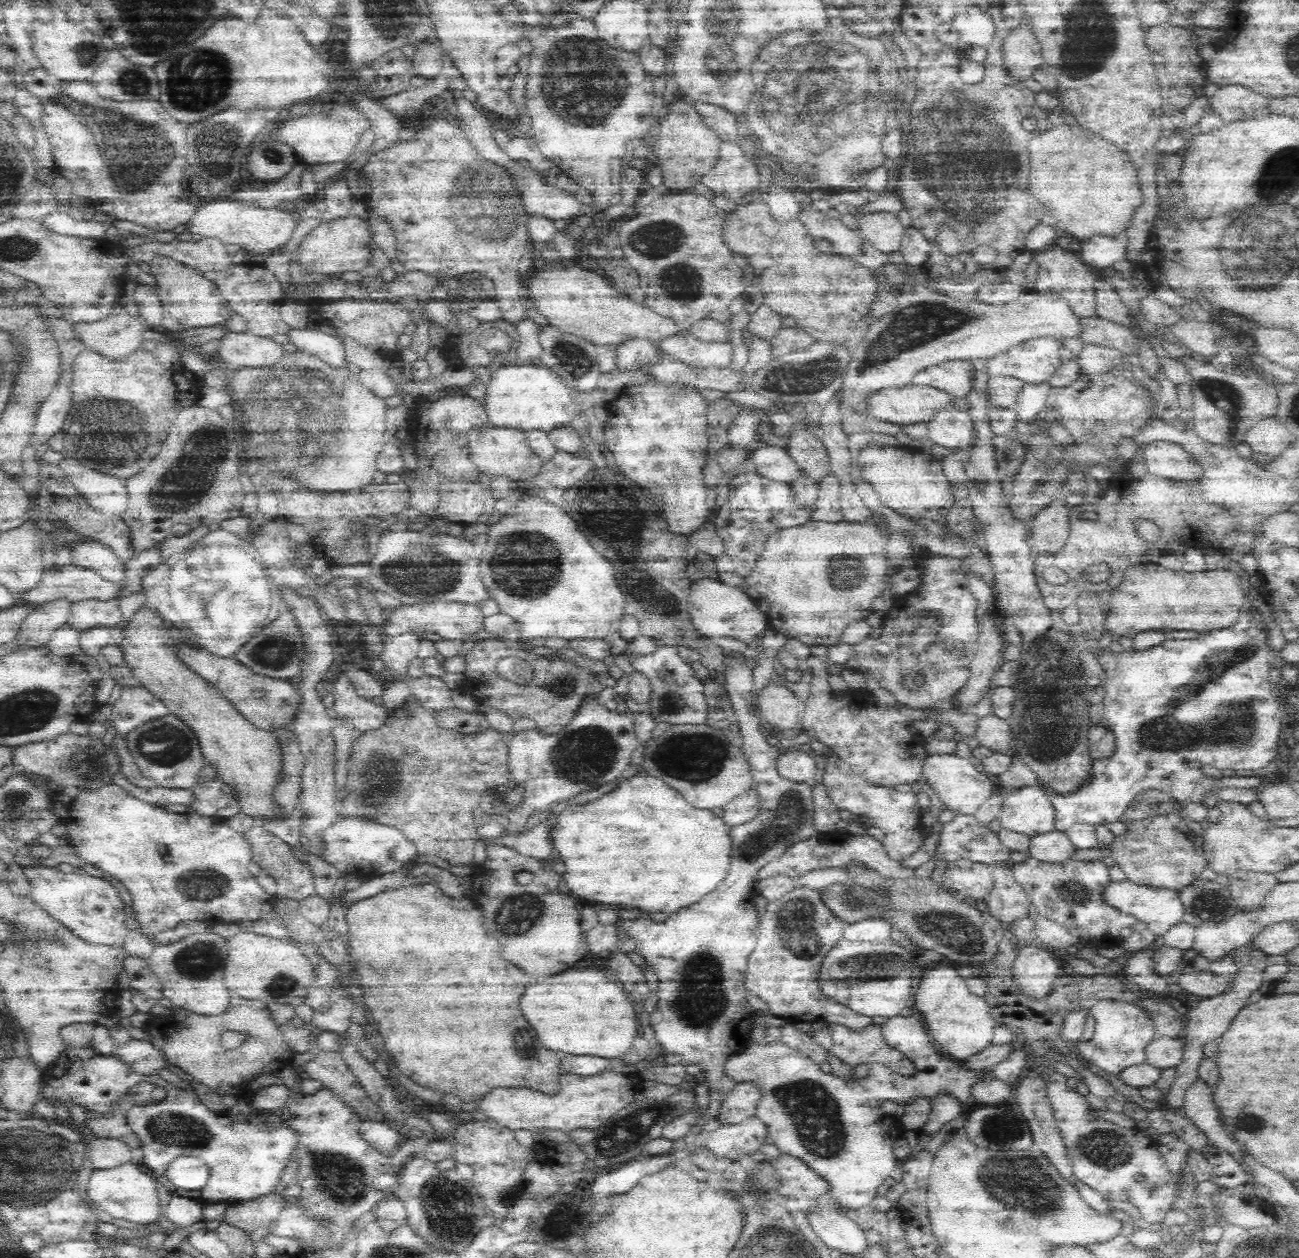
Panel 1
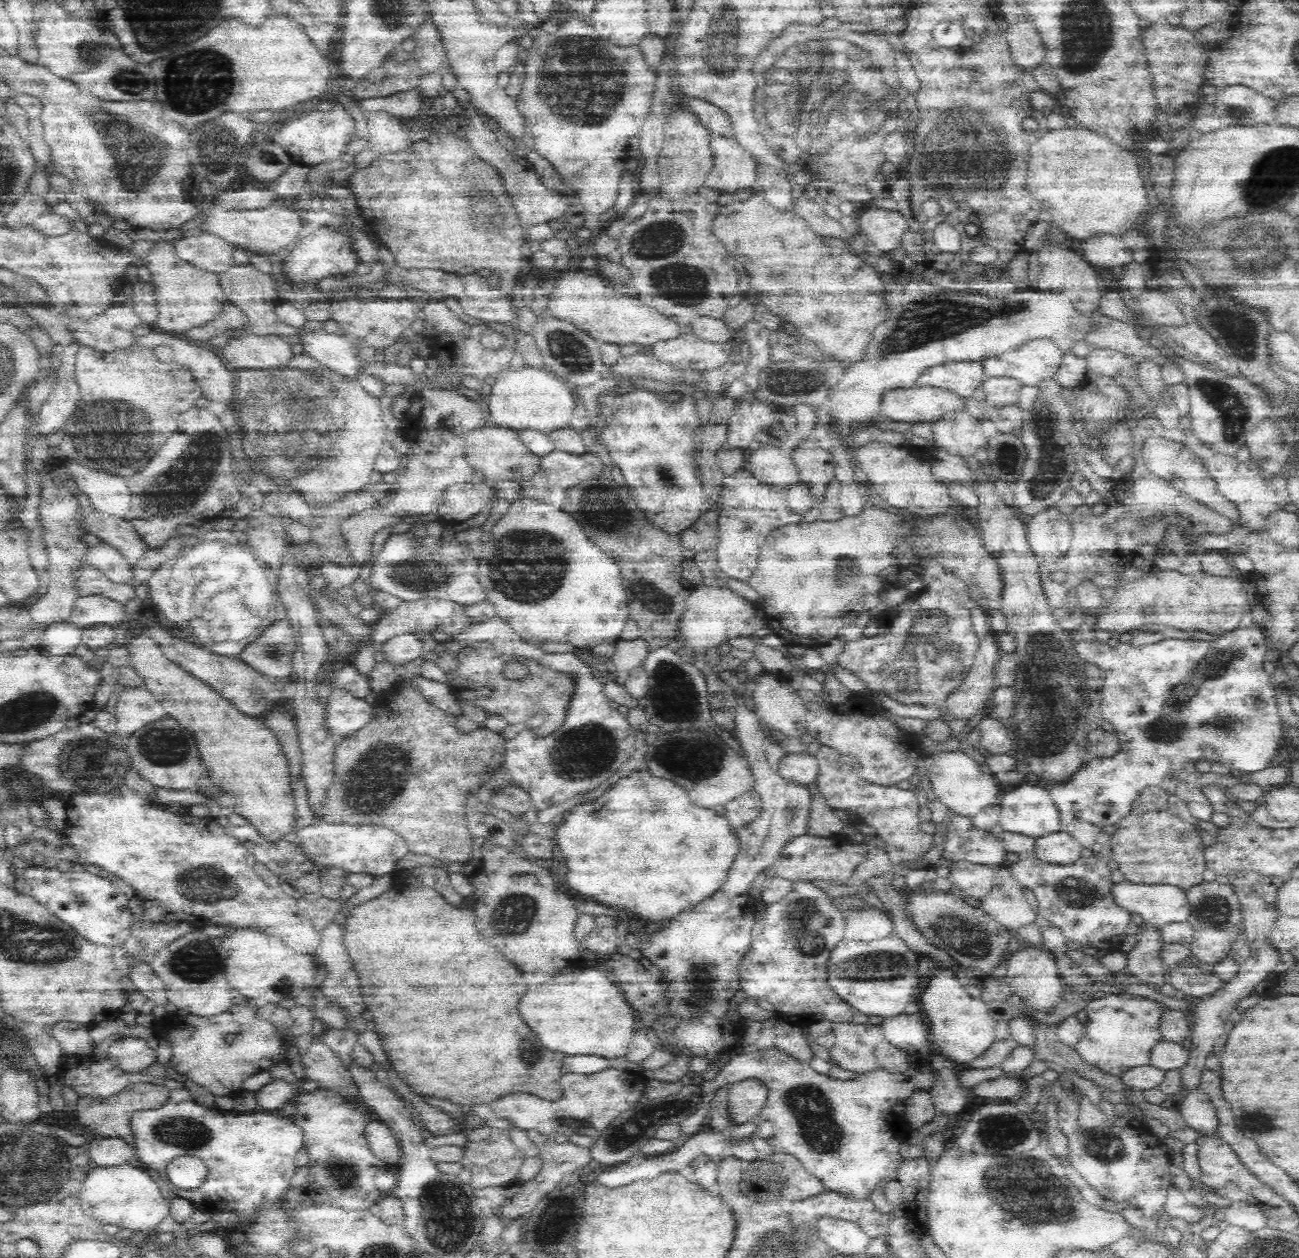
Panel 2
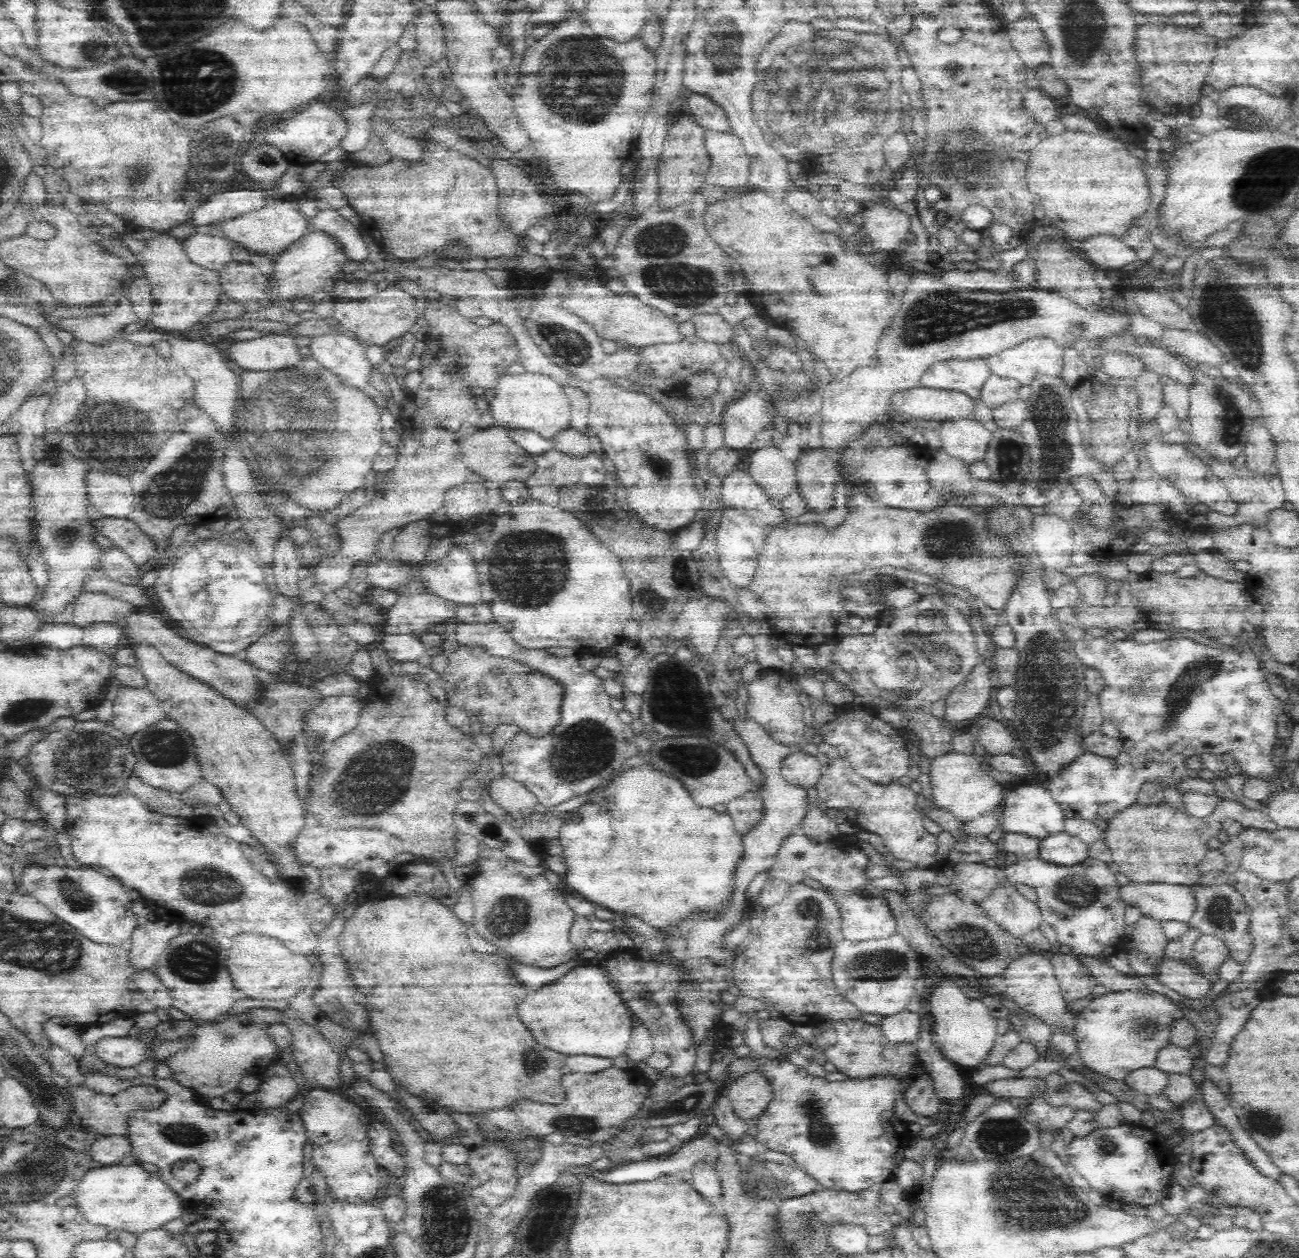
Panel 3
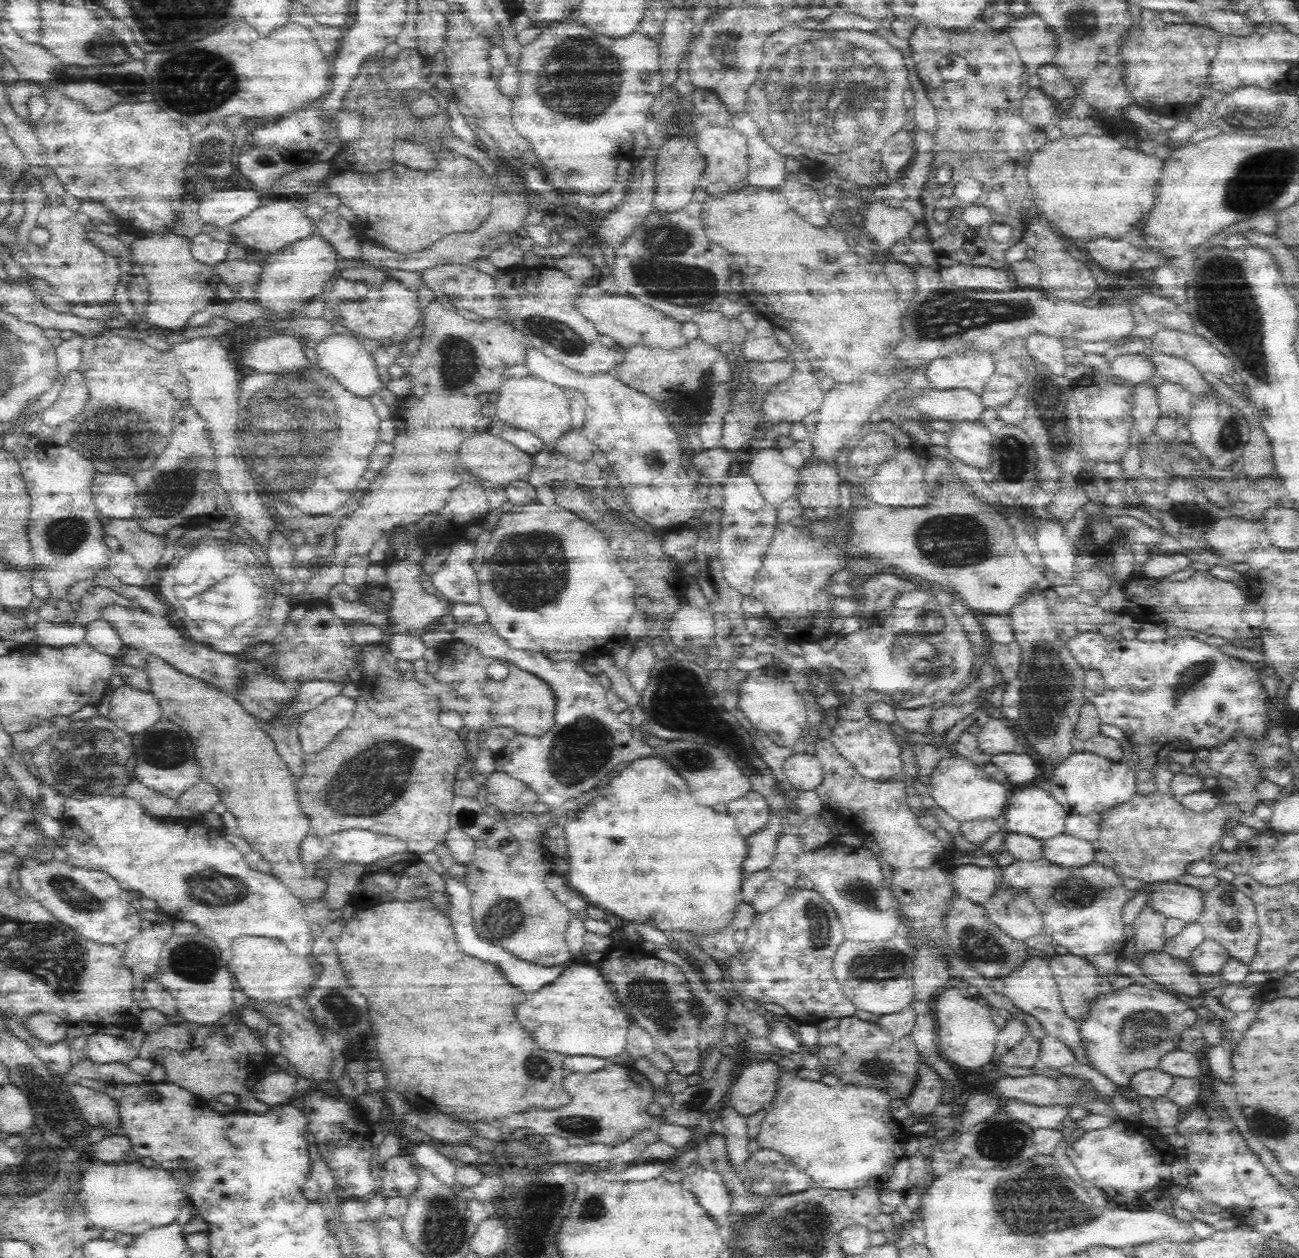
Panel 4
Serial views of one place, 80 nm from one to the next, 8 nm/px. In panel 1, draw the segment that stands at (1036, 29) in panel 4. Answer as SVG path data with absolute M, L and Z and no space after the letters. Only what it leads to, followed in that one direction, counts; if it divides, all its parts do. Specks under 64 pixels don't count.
M1017 26L1004 38L1004 42L1002 42L1002 67L1004 67L1008 77L1012 77L1016 81L1028 80L1033 77L1036 68L1043 63L1043 54L1040 52L1038 42L1034 42L1030 26Z

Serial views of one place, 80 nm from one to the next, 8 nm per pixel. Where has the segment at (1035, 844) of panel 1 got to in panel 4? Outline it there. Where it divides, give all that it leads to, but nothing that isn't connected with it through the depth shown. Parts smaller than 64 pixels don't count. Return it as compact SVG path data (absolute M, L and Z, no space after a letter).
M1065 833L1050 838L1042 844L1044 859L1069 869L1090 864L1094 861L1094 851L1094 844Z

